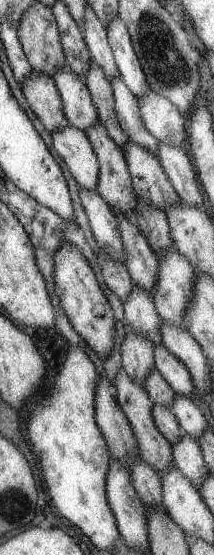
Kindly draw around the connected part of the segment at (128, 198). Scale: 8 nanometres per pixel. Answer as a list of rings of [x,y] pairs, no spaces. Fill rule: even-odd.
[[[98,122],[86,135],[99,163],[98,195],[108,203],[110,209],[132,216],[139,199],[134,193],[132,178],[122,149],[110,139],[106,127]]]

